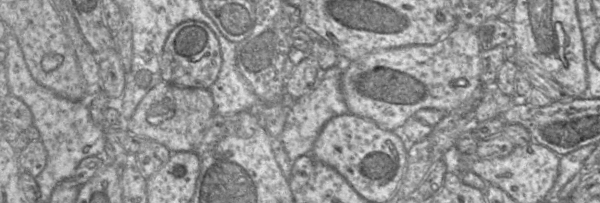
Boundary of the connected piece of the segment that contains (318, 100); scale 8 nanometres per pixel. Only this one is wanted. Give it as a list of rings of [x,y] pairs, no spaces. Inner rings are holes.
[[[338,63],[326,71],[321,71],[320,79],[315,87],[309,93],[297,99],[289,108],[279,140],[292,162],[300,156],[311,154],[320,131],[331,118],[349,113],[341,90],[343,69],[344,65]]]

